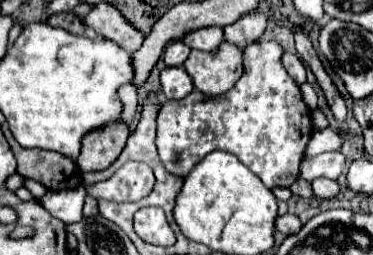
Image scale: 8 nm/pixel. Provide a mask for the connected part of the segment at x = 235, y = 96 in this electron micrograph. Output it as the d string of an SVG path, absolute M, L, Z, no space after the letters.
M257 41L243 51L245 73L237 81L237 85L223 93L223 97L203 97L199 91L187 95L187 99L179 101L163 101L159 117L157 117L157 149L165 169L173 175L185 177L195 163L199 163L207 153L223 149L239 157L243 165L247 165L265 187L291 187L291 183L299 177L299 163L305 155L307 141L311 139L311 111L303 103L297 83L289 77L289 73L281 65L283 49L277 41Z

